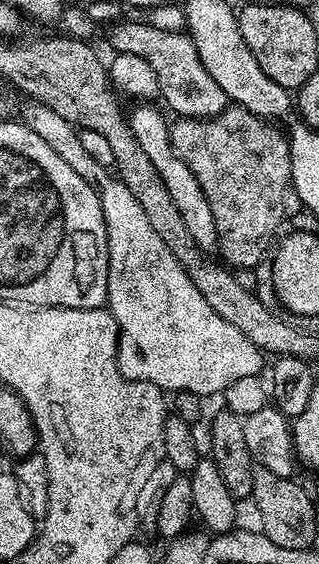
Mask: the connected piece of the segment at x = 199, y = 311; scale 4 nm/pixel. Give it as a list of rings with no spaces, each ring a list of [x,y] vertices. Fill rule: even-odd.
[[[36,102],[26,103],[23,123],[79,178],[83,178],[88,184],[92,184],[97,189],[101,197],[101,209],[105,219],[105,229],[107,230],[107,246],[109,247],[109,269],[107,270],[107,307],[110,314],[117,323],[117,365],[123,374],[123,378],[128,380],[146,380],[155,386],[159,386],[166,393],[190,392],[202,398],[208,398],[216,394],[224,393],[231,382],[239,382],[239,378],[251,378],[261,376],[266,357],[260,348],[255,347],[251,338],[245,337],[240,330],[235,330],[231,322],[226,322],[224,318],[219,318],[215,310],[211,310],[207,298],[195,290],[195,282],[187,278],[187,270],[179,266],[175,254],[167,250],[163,238],[155,234],[151,227],[151,222],[147,222],[147,214],[143,214],[143,206],[139,206],[139,201],[123,186],[123,182],[118,180],[110,169],[99,166],[95,158],[87,155],[87,150],[83,150],[81,133],[67,118],[59,118],[51,106]]]

